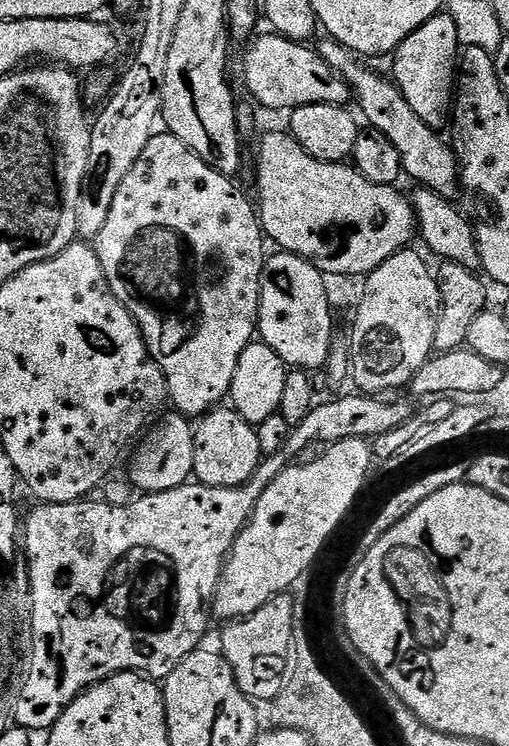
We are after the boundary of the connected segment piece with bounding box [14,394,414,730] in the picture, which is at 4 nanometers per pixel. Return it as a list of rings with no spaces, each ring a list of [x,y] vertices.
[[[355,394],[356,396],[340,396],[337,400],[328,400],[317,403],[302,418],[300,424],[293,427],[286,446],[273,456],[264,456],[261,459],[258,470],[252,475],[251,480],[242,488],[219,488],[218,486],[206,486],[199,482],[189,482],[180,488],[166,490],[165,492],[149,492],[141,495],[141,500],[128,504],[125,508],[119,508],[116,504],[88,504],[92,502],[77,502],[75,504],[40,504],[28,516],[28,525],[22,528],[22,548],[28,551],[28,588],[32,591],[32,665],[27,665],[26,675],[23,677],[19,702],[16,703],[14,720],[19,727],[26,729],[42,730],[52,729],[63,714],[64,709],[72,705],[88,689],[98,682],[108,680],[119,672],[138,672],[149,678],[163,678],[169,676],[191,652],[201,647],[204,635],[208,632],[208,619],[213,619],[214,605],[216,603],[216,591],[220,585],[220,575],[224,572],[224,562],[229,552],[232,551],[232,543],[238,538],[248,518],[256,508],[258,498],[266,490],[270,482],[281,470],[289,467],[290,462],[295,461],[304,451],[308,444],[317,440],[320,446],[331,446],[340,440],[367,440],[371,441],[377,436],[389,433],[397,429],[407,420],[413,419],[414,412],[404,400],[392,400],[396,398],[373,398],[368,394]]]

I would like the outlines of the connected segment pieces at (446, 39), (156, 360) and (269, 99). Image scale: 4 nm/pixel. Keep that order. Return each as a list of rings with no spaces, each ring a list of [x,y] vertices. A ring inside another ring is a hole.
[[[447,14],[430,18],[430,22],[418,26],[418,30],[414,30],[414,34],[410,34],[410,38],[403,40],[395,50],[396,61],[392,64],[391,72],[394,83],[406,102],[410,102],[410,110],[414,110],[414,114],[418,114],[426,126],[437,130],[449,127],[461,52],[458,26],[454,26],[454,18]]]
[[[164,130],[153,134],[150,142],[146,142],[146,150],[134,162],[130,174],[122,178],[122,186],[118,186],[118,194],[114,194],[114,203],[110,206],[110,214],[106,218],[106,226],[102,226],[102,234],[98,234],[94,247],[102,270],[112,293],[119,298],[122,306],[136,320],[142,338],[148,347],[151,363],[156,364],[168,383],[168,398],[179,415],[189,418],[205,416],[213,408],[223,405],[229,399],[234,370],[238,370],[238,358],[242,358],[242,350],[253,343],[258,332],[258,306],[260,305],[260,276],[264,273],[266,237],[261,229],[257,209],[247,200],[245,189],[238,186],[235,179],[222,175],[205,162],[201,156],[195,156],[178,137]]]
[[[279,34],[267,35],[257,35],[245,47],[249,48],[245,50],[244,61],[240,64],[241,70],[244,71],[244,88],[260,108],[262,106],[291,110],[311,104],[344,106],[349,103],[348,84],[320,57],[315,47],[299,40],[288,40]]]

